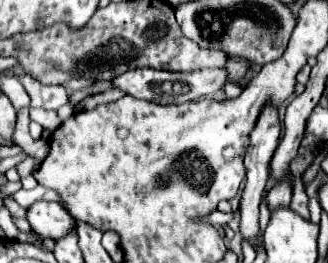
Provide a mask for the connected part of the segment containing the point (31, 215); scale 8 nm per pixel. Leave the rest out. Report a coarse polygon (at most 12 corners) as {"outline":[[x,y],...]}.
{"outline":[[34,202],[26,210],[32,232],[56,240],[74,230],[58,202]]}

